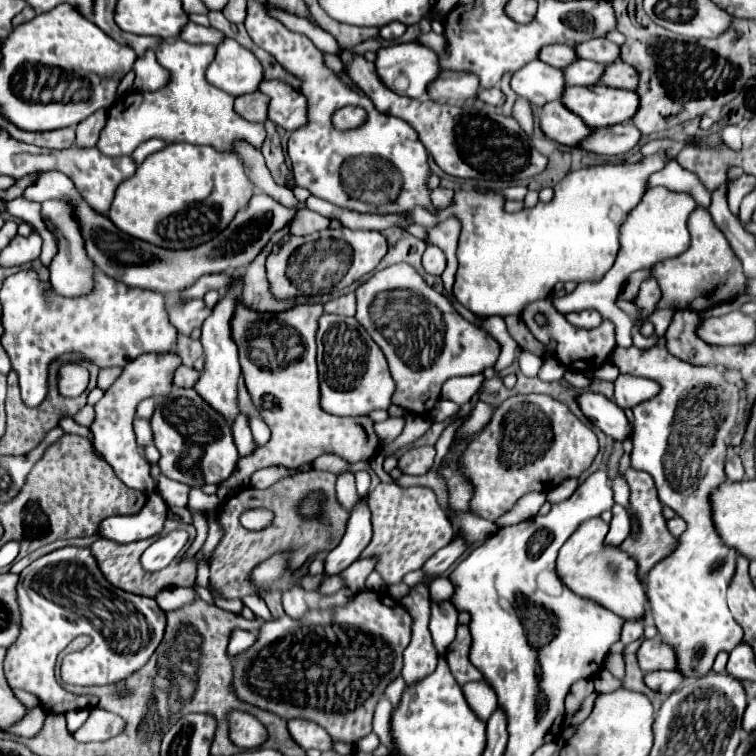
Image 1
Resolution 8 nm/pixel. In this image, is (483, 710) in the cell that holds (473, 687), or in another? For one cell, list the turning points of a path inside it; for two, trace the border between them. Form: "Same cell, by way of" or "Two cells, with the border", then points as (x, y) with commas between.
Same cell, by way of (480, 699)

